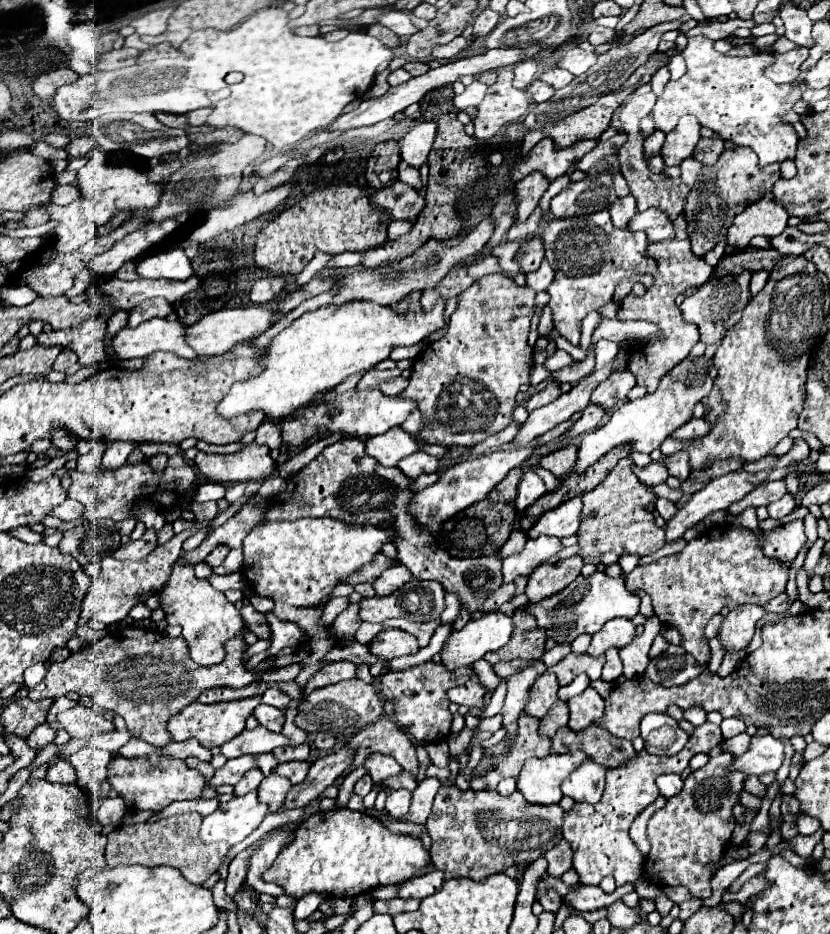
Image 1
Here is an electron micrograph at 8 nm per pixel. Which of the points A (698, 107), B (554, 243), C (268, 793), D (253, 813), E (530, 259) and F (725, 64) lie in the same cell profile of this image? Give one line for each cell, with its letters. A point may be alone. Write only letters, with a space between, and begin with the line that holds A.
A F
B
C
D
E

